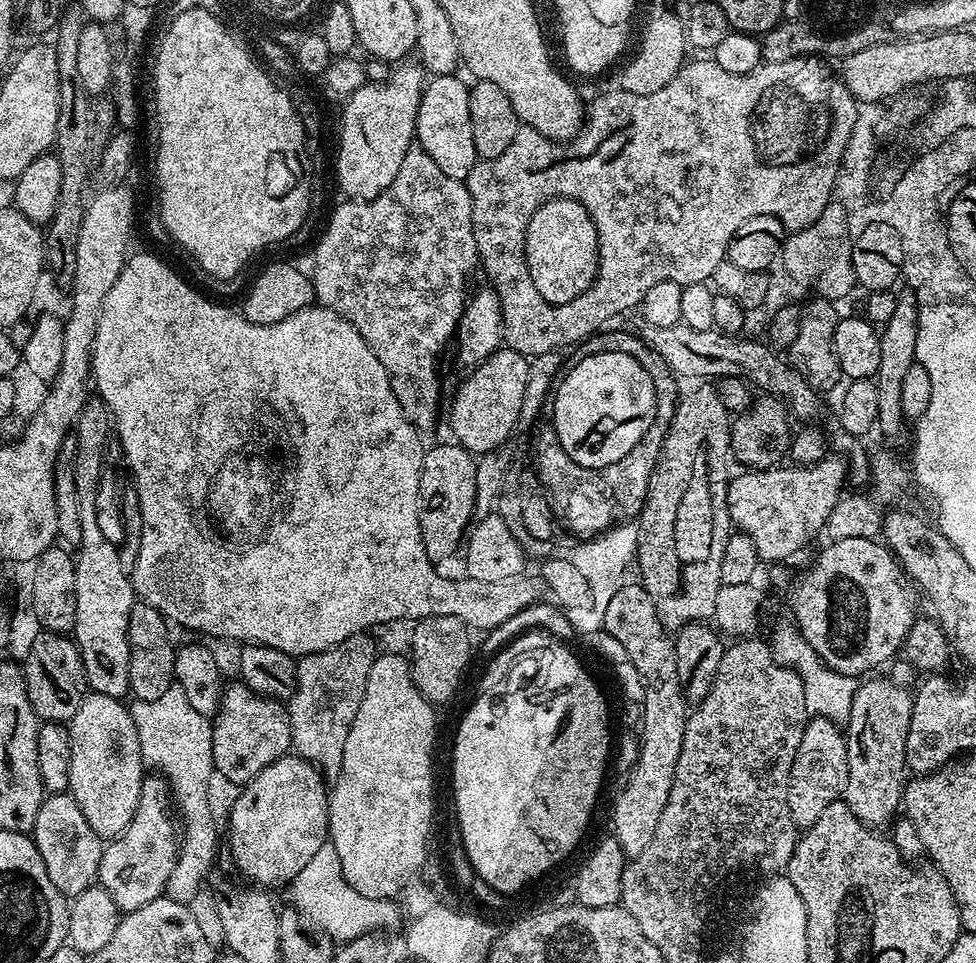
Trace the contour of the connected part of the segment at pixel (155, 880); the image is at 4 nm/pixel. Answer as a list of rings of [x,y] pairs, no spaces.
[[[159,774],[145,775],[142,782],[142,794],[138,798],[138,810],[134,814],[134,818],[130,818],[130,826],[126,826],[126,830],[122,830],[122,834],[118,834],[115,840],[109,840],[105,843],[96,879],[99,887],[107,892],[112,903],[121,913],[138,910],[140,906],[165,895],[168,879],[176,865],[176,857],[180,855],[178,824],[175,819],[172,821],[168,817],[168,807],[171,809],[173,804],[168,781]]]

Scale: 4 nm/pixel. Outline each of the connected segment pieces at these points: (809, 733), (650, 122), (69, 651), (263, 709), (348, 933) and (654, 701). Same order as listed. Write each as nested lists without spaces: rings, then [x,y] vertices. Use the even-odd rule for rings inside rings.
[[[812,716],[806,730],[802,734],[802,742],[798,746],[798,754],[794,754],[794,766],[790,766],[790,786],[788,787],[788,801],[792,817],[797,829],[803,830],[814,826],[818,822],[818,814],[823,814],[830,802],[841,799],[848,781],[848,742],[841,725],[825,717]]]
[[[793,56],[790,62],[761,62],[752,72],[742,74],[722,70],[712,58],[700,59],[704,60],[696,60],[693,64],[692,61],[685,63],[680,73],[670,78],[670,82],[662,86],[662,90],[654,90],[654,94],[630,94],[623,90],[602,93],[600,113],[597,116],[589,115],[585,119],[583,128],[572,140],[567,142],[551,140],[538,134],[538,130],[521,126],[518,134],[514,134],[514,142],[510,142],[510,146],[506,146],[506,151],[498,154],[498,158],[477,159],[466,181],[472,207],[474,242],[479,267],[482,272],[484,268],[485,274],[488,275],[487,283],[498,298],[500,321],[504,327],[502,340],[507,347],[531,358],[538,354],[560,352],[569,346],[575,346],[591,334],[603,329],[609,323],[607,320],[611,316],[616,316],[627,308],[639,309],[642,298],[646,298],[646,290],[650,290],[654,282],[669,280],[683,286],[711,281],[714,270],[718,270],[718,266],[726,259],[728,243],[732,241],[742,222],[750,222],[750,218],[759,216],[777,216],[789,233],[798,232],[815,223],[828,204],[832,203],[836,175],[858,113],[858,101],[844,85],[843,79],[837,73],[835,76],[819,56]],[[558,199],[576,200],[588,211],[598,234],[600,255],[596,281],[581,296],[576,296],[565,304],[551,304],[546,302],[546,298],[542,298],[542,294],[538,294],[534,282],[530,282],[530,270],[526,270],[524,257],[524,235],[530,218],[547,200]]]
[[[41,630],[34,638],[29,652],[23,657],[24,681],[30,698],[30,706],[44,722],[71,722],[74,714],[78,714],[78,706],[82,706],[82,698],[89,691],[89,682],[84,673],[82,654],[71,635],[62,632],[46,632]]]
[[[235,682],[220,693],[220,702],[212,720],[212,766],[235,786],[249,784],[270,762],[289,755],[292,748],[292,735],[288,721],[287,707],[281,701],[270,700],[267,696],[259,696],[254,690],[247,688],[243,682]]]
[[[331,842],[324,844],[322,850],[314,853],[314,858],[310,858],[310,862],[298,870],[292,883],[287,885],[286,892],[292,899],[291,907],[309,925],[312,923],[320,931],[317,933],[333,942],[347,942],[384,930],[380,928],[396,928],[400,924],[400,908],[395,899],[366,898],[366,894],[358,894],[358,890],[346,882],[342,862],[338,862],[338,850],[334,850]]]
[[[639,582],[622,586],[609,605],[605,607],[603,629],[618,638],[629,660],[637,667],[646,685],[644,728],[640,734],[640,753],[628,781],[619,789],[616,805],[612,808],[614,839],[622,846],[625,857],[642,854],[654,838],[658,818],[666,810],[666,798],[670,798],[670,786],[674,786],[674,770],[678,766],[678,754],[682,754],[682,738],[686,719],[684,689],[678,682],[676,645],[669,629],[659,620],[658,611],[650,594]]]

